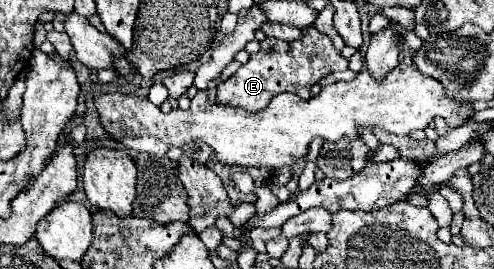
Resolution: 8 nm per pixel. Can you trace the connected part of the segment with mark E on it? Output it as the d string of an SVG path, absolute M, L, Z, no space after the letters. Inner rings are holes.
M312 26L304 30L300 42L290 44L278 38L264 38L260 46L260 52L252 54L250 60L240 66L232 78L218 86L218 102L240 106L248 112L258 112L266 108L278 92L292 92L306 100L310 98L310 86L316 84L322 76L348 68L348 60L342 58L342 54L334 48L332 40ZM268 48L274 48L274 52L268 54Z

